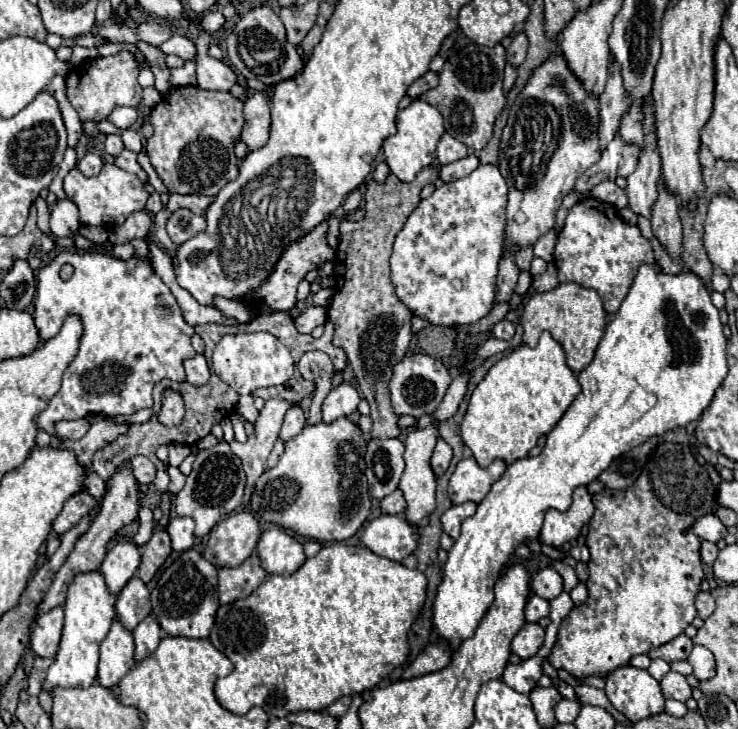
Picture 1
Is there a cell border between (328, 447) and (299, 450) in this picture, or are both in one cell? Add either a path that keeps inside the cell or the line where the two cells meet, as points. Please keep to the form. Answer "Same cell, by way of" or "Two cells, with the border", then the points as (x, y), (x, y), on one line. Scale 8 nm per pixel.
Same cell, by way of (314, 450)

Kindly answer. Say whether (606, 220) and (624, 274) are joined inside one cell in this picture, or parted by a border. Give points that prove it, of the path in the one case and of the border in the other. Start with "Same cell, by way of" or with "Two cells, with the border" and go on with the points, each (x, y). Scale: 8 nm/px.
Same cell, by way of (605, 245), (597, 248), (608, 275)

